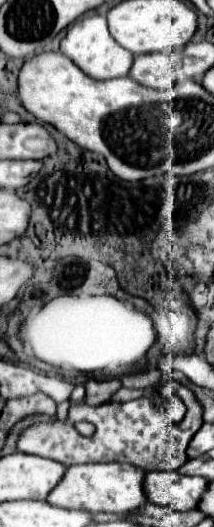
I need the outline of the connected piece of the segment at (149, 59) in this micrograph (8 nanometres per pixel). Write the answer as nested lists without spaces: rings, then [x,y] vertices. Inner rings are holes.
[[[155,52],[135,56],[135,64],[129,72],[133,80],[143,86],[165,90],[177,80],[177,64],[181,64],[179,52]]]

